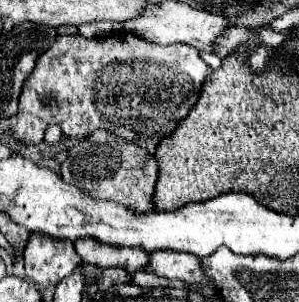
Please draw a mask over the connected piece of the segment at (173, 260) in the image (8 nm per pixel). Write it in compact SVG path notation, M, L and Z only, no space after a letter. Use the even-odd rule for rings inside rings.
M153 250L149 252L147 272L155 276L163 276L169 280L185 280L185 282L201 282L211 284L207 276L203 276L199 258L187 252L175 250Z

